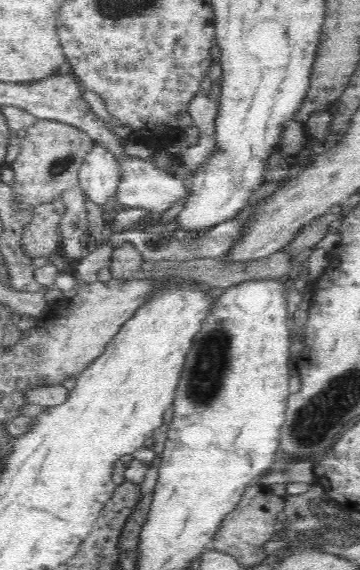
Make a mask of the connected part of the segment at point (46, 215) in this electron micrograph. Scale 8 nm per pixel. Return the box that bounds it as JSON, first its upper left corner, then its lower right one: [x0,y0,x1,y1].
[20,198,64,258]

